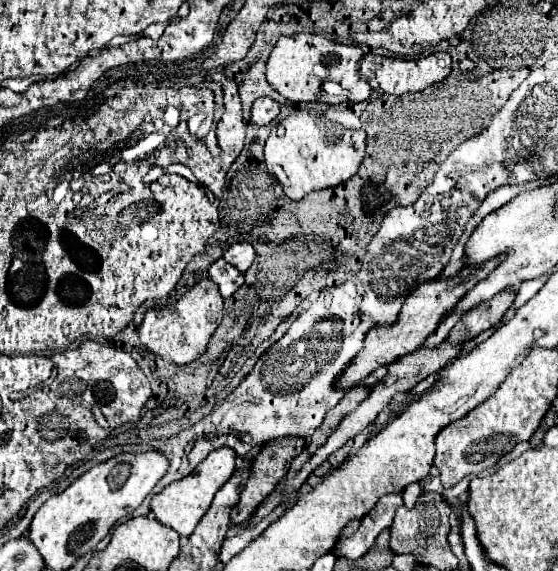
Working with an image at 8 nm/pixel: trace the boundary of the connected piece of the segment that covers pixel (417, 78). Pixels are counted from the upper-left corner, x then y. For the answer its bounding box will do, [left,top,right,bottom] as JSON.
[361,52,451,96]

